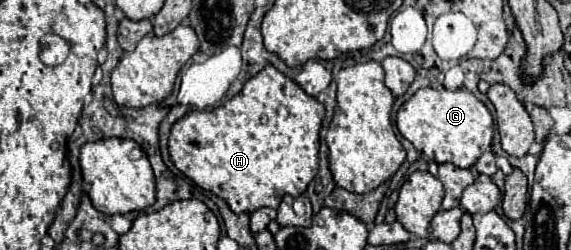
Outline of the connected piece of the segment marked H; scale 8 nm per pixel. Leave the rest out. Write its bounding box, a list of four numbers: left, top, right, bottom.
[168,66,324,214]

